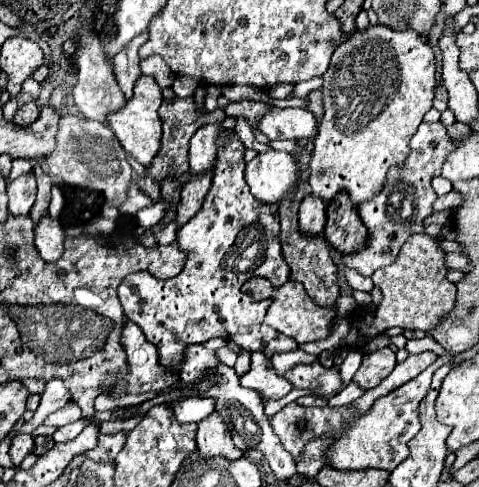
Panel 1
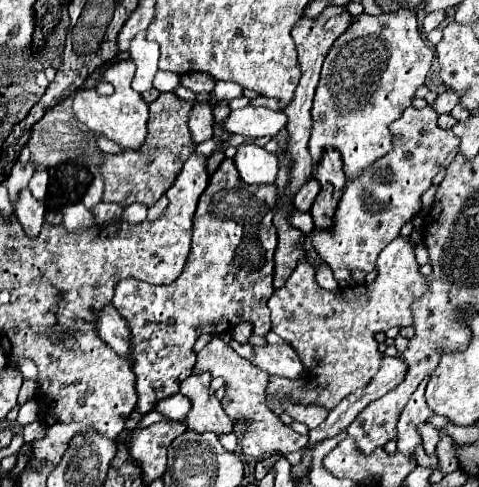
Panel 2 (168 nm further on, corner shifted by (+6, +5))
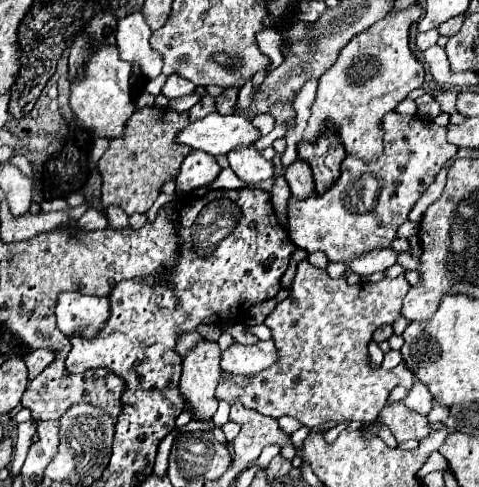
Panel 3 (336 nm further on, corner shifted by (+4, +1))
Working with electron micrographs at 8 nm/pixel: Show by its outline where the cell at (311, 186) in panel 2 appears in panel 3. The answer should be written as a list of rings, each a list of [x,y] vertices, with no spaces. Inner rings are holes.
[[[297,159],[297,161],[293,161],[293,163],[287,167],[285,179],[287,179],[289,187],[291,187],[293,197],[297,197],[297,199],[305,199],[305,197],[309,197],[309,195],[315,191],[311,167],[309,167],[309,163],[303,161],[303,159]]]

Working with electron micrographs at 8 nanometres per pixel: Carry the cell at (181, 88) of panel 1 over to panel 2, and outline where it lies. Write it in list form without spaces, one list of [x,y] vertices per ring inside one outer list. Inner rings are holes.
[[[157,71],[155,79],[153,79],[153,87],[159,89],[161,93],[175,91],[179,85],[181,85],[181,77],[175,73],[167,73],[167,71]]]

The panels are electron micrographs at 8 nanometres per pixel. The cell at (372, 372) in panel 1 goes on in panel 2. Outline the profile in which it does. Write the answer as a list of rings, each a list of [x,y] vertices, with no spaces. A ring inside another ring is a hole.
[[[399,235],[393,239],[379,253],[375,269],[379,275],[371,285],[357,283],[335,293],[317,285],[315,269],[309,263],[299,263],[287,283],[271,295],[267,301],[267,307],[271,309],[271,331],[291,343],[309,373],[297,381],[271,377],[267,387],[267,407],[275,415],[285,411],[281,405],[285,395],[293,397],[293,401],[301,405],[317,403],[333,409],[353,389],[365,387],[365,383],[369,383],[379,371],[383,354],[379,352],[375,333],[391,327],[413,325],[411,303],[425,293],[429,281],[419,271],[409,237]],[[305,379],[313,379],[315,385],[303,387]]]

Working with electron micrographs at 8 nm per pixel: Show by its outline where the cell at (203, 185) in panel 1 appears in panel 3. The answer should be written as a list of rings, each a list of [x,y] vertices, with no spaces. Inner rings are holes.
[[[227,87],[227,89],[217,97],[217,113],[221,113],[221,115],[233,113],[235,103],[237,103],[237,95],[239,95],[239,87]]]

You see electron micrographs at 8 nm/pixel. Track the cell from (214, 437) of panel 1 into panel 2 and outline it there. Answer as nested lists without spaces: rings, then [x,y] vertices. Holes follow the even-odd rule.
[[[195,373],[189,375],[181,383],[181,393],[189,397],[191,401],[191,411],[187,415],[187,429],[205,433],[211,431],[215,435],[225,435],[233,431],[233,421],[229,415],[225,415],[221,401],[213,395],[211,387],[211,375],[209,373]]]

